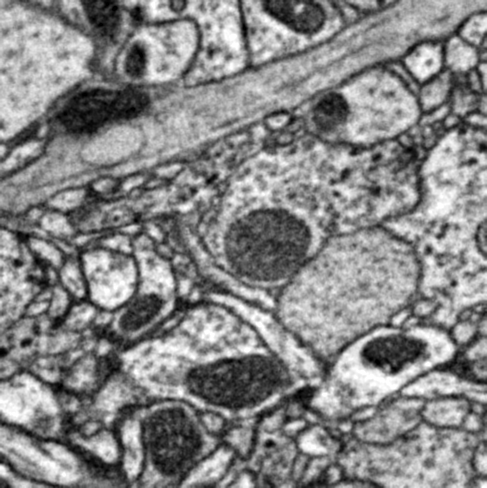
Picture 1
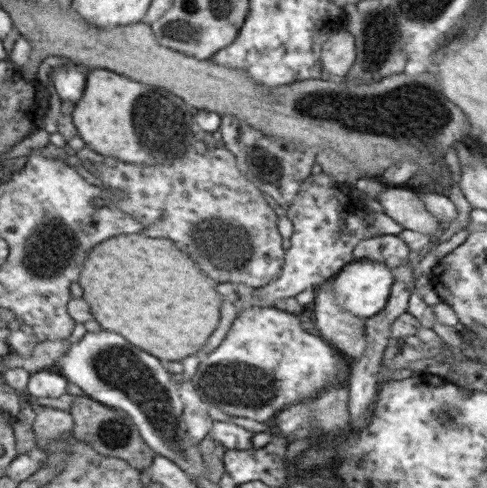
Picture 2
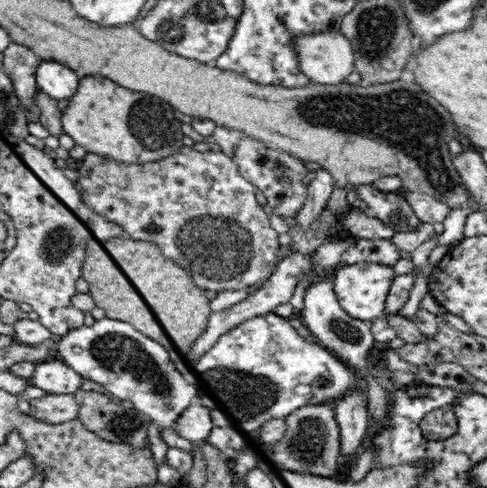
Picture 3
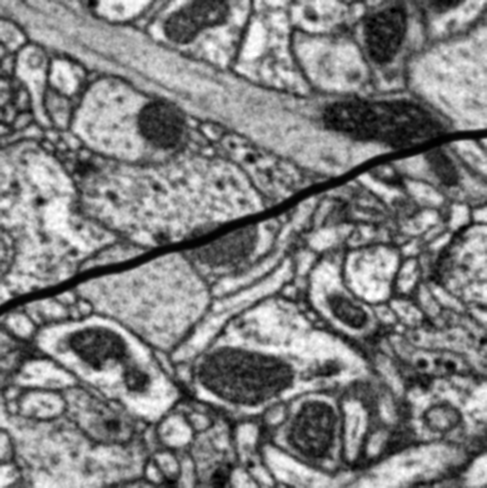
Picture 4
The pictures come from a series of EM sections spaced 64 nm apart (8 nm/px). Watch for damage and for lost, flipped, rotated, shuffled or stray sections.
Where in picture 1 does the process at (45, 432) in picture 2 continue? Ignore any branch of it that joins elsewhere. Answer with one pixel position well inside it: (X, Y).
(450, 412)

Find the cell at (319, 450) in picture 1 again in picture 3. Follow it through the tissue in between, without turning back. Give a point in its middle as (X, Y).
(194, 425)

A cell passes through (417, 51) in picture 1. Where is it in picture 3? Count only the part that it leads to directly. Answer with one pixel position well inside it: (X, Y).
(54, 78)

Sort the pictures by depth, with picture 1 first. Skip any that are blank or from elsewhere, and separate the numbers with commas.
1, 4, 3, 2

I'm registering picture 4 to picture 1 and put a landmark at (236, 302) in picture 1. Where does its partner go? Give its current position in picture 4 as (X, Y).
(247, 293)

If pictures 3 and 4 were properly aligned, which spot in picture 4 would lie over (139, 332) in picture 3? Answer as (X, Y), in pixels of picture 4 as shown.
(127, 330)

